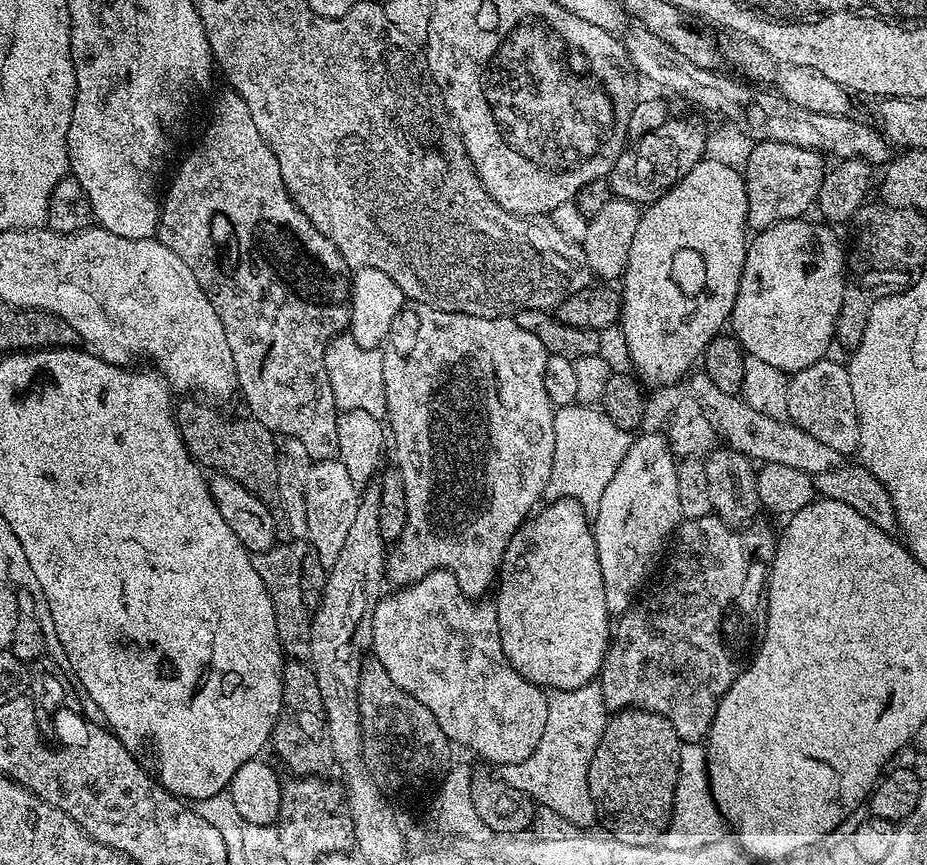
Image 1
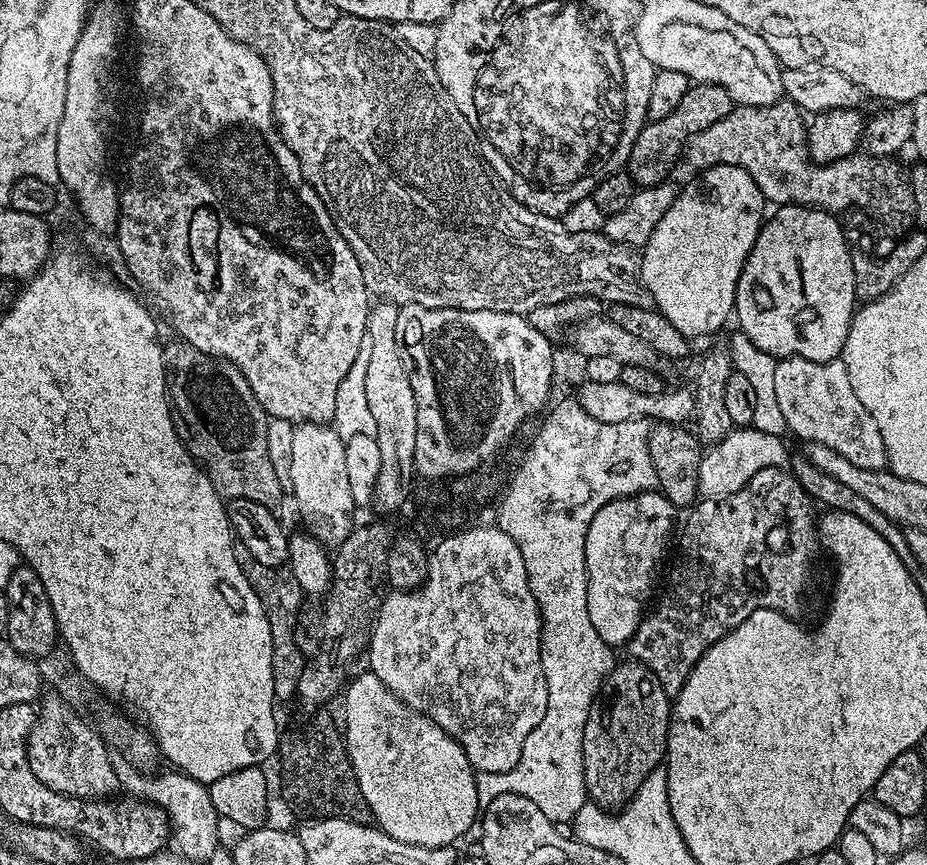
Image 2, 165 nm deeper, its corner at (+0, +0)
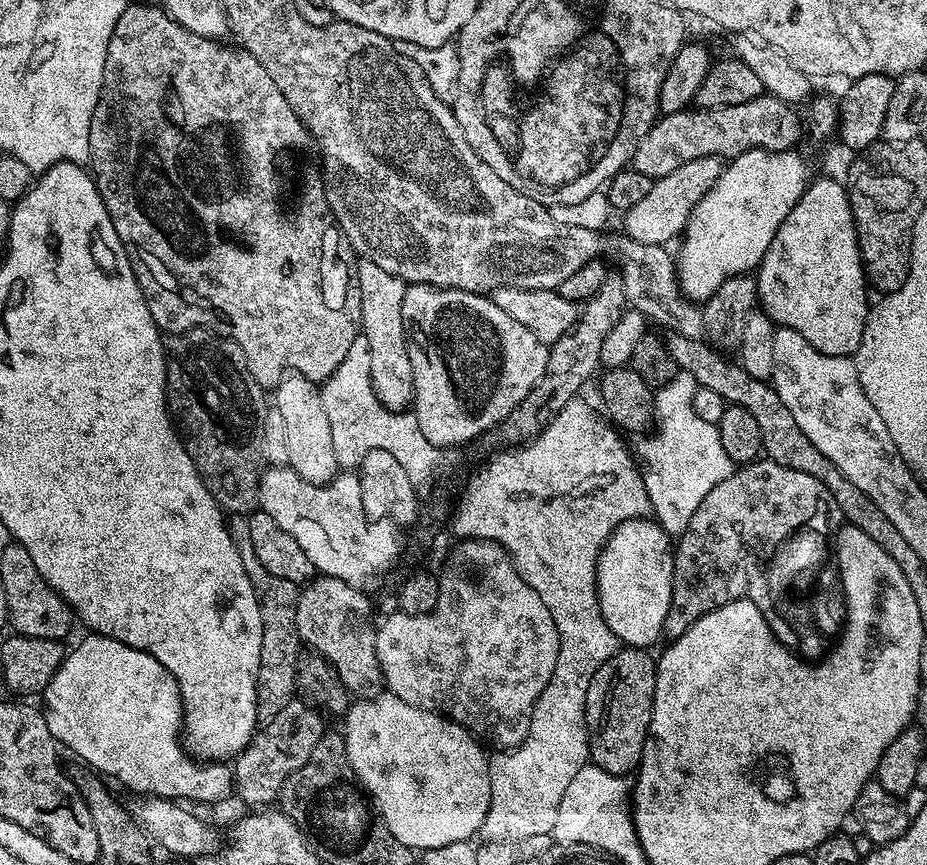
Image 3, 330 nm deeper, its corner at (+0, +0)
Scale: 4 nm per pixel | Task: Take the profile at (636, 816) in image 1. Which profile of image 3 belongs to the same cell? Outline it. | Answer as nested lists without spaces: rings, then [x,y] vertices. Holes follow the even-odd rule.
[[[621,647],[611,658],[590,678],[590,690],[586,690],[586,726],[588,727],[588,755],[591,763],[598,765],[602,770],[606,770],[615,776],[628,776],[635,773],[640,767],[640,760],[644,757],[644,743],[650,730],[650,718],[652,717],[652,707],[654,706],[654,686],[656,685],[656,660],[651,651],[642,648]]]

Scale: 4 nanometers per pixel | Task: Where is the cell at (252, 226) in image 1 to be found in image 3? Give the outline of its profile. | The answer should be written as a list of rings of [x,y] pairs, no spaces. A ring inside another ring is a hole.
[[[125,3],[120,9],[118,22],[114,22],[114,34],[110,34],[110,46],[106,46],[106,66],[104,67],[104,77],[100,87],[100,97],[94,106],[94,114],[90,122],[90,150],[88,151],[90,172],[95,179],[96,189],[100,191],[102,202],[110,214],[110,222],[114,222],[114,230],[118,230],[118,238],[130,258],[132,269],[138,278],[140,289],[144,295],[145,302],[148,304],[150,314],[161,333],[175,334],[177,332],[191,332],[193,328],[207,328],[211,331],[219,332],[221,336],[229,336],[231,340],[238,342],[238,346],[246,358],[246,366],[250,370],[250,374],[259,382],[261,389],[264,390],[275,389],[276,385],[280,383],[282,377],[289,370],[295,375],[305,376],[307,380],[323,382],[330,378],[330,374],[334,374],[334,370],[338,370],[338,366],[342,366],[342,358],[346,358],[346,353],[350,350],[350,346],[362,332],[360,327],[360,287],[356,277],[358,257],[352,250],[351,242],[344,237],[340,227],[332,219],[332,211],[326,202],[326,194],[324,193],[324,178],[321,169],[317,167],[317,151],[311,134],[308,133],[306,126],[298,118],[298,114],[294,114],[290,102],[286,102],[282,90],[278,90],[278,86],[274,86],[274,78],[270,78],[266,66],[262,66],[262,62],[258,62],[258,58],[254,58],[254,54],[245,52],[243,47],[227,48],[226,45],[227,43],[211,40],[202,34],[194,34],[194,30],[188,30],[186,26],[182,26],[178,21],[173,20],[160,7],[159,3]]]

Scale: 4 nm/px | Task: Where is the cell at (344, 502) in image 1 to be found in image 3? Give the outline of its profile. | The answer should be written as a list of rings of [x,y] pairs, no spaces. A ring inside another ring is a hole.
[[[288,374],[274,389],[274,405],[282,412],[286,422],[286,445],[289,451],[287,467],[311,484],[326,484],[337,475],[334,438],[330,438],[330,422],[322,410],[319,387],[305,376]]]

